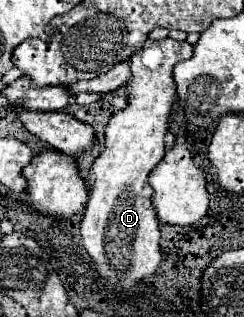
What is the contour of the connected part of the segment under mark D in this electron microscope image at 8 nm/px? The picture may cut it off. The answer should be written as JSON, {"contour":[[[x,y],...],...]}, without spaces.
{"contour":[[[171,38],[165,40],[147,40],[141,50],[137,50],[131,60],[131,78],[127,80],[127,108],[115,112],[105,126],[105,150],[97,156],[91,168],[89,180],[89,202],[85,204],[85,214],[81,220],[81,240],[85,250],[91,254],[93,262],[99,268],[103,278],[109,278],[111,284],[119,288],[133,286],[145,274],[157,270],[161,262],[161,246],[159,246],[159,220],[151,206],[153,188],[149,186],[149,172],[161,162],[165,156],[165,134],[169,130],[169,114],[175,102],[175,82],[173,82],[173,66],[181,60],[193,56],[193,46],[187,42],[175,42]]]}

